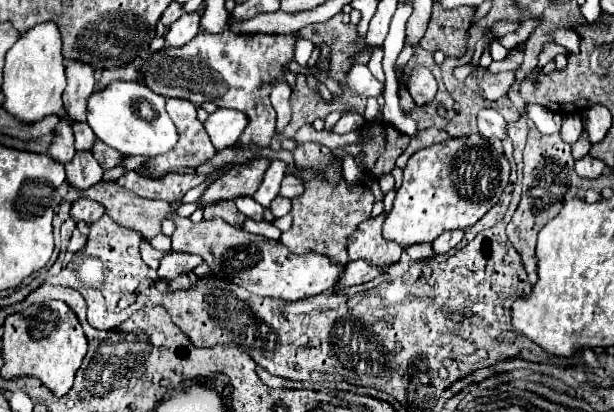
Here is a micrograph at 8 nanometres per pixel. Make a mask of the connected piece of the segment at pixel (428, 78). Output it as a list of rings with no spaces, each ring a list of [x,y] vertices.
[[[412,68],[410,80],[408,80],[408,92],[418,106],[424,106],[434,100],[438,92],[438,84],[426,68]]]

